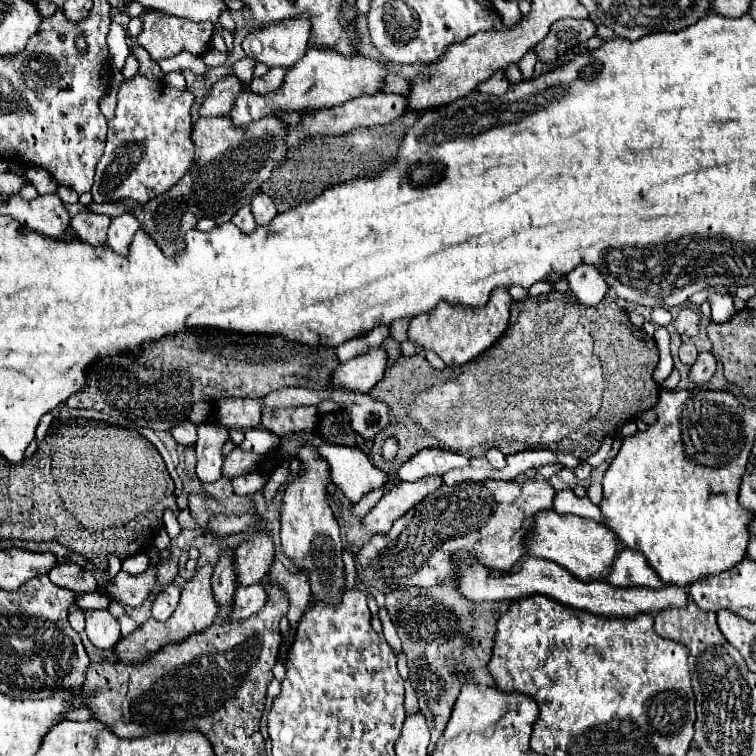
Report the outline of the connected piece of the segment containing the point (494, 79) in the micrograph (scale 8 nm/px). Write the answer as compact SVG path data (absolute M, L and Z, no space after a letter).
M503 71L493 73L485 83L481 83L477 87L477 91L481 91L481 93L493 93L493 95L503 95L507 89L509 89L509 79L505 77Z

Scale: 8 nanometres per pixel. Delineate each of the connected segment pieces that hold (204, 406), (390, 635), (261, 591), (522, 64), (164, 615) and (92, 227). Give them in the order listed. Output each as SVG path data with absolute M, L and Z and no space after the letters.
M197 403L197 405L193 407L189 419L191 419L195 425L205 423L205 421L209 421L209 413L211 413L211 409L213 409L211 403Z
M385 607L379 609L379 619L381 619L381 623L383 623L383 635L385 635L387 645L389 645L389 647L393 649L393 653L399 657L399 655L401 655L401 641L399 641L399 637L397 637L397 631L395 631L395 627L393 627L393 623L391 623L391 619L389 619L387 611L385 611Z
M255 583L251 587L237 587L235 591L235 621L247 619L259 613L267 605L267 591L263 583Z
M529 49L523 59L519 61L519 69L523 71L523 79L531 79L533 77L533 67L535 67L535 61L537 61L537 55L533 49Z
M167 585L157 595L157 599L153 601L153 617L157 621L167 621L173 615L177 601L179 601L179 593L181 593L181 589L177 585Z
M81 211L71 219L71 229L79 239L93 243L93 245L103 245L107 239L109 223L111 223L109 215L97 215L97 213Z

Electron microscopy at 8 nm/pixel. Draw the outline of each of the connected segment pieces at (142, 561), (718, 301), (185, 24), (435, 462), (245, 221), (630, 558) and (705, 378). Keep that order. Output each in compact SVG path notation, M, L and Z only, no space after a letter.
M137 553L131 559L123 559L123 571L137 575L149 567L149 557L145 553Z
M717 291L717 293L709 295L707 301L711 305L711 319L715 323L725 323L735 313L735 309L733 309L733 293L731 291L727 291L727 293Z
M149 11L143 13L143 31L139 33L137 41L139 45L151 55L153 61L161 61L167 57L173 57L181 51L189 51L191 55L201 55L203 51L207 51L211 35L213 35L213 23L211 21L187 21L181 17L171 17L171 15L163 15L159 11Z
M425 449L405 461L397 471L401 481L417 481L427 475L445 475L449 469L469 467L469 459L459 453L441 451L441 449Z
M243 205L243 207L233 215L231 223L237 225L243 233L251 233L251 231L255 229L255 225L257 225L255 219L253 219L253 213L251 213L251 209L249 209L249 205Z
M619 551L613 565L611 573L607 575L607 583L611 587L651 587L659 589L663 583L651 575L651 567L643 563L641 555L635 555L635 551Z
M699 353L697 361L689 369L689 381L697 387L705 387L717 369L717 359L713 353Z

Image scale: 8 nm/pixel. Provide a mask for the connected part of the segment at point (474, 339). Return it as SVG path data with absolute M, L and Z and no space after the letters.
M493 291L489 303L485 307L475 307L475 309L447 307L445 303L441 303L431 315L421 315L419 319L411 319L407 337L423 351L429 349L435 351L445 361L447 367L459 367L475 359L483 351L487 351L505 333L509 325L509 307L511 307L511 297L507 291Z

